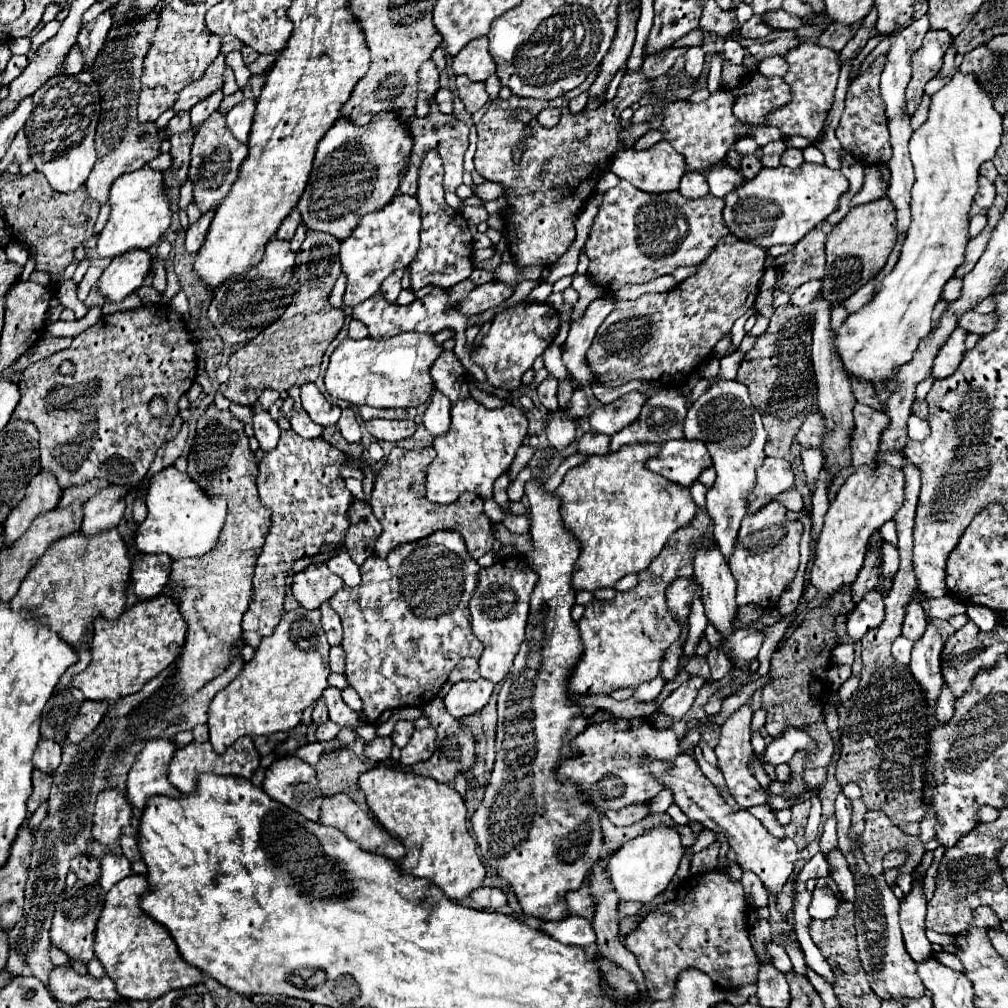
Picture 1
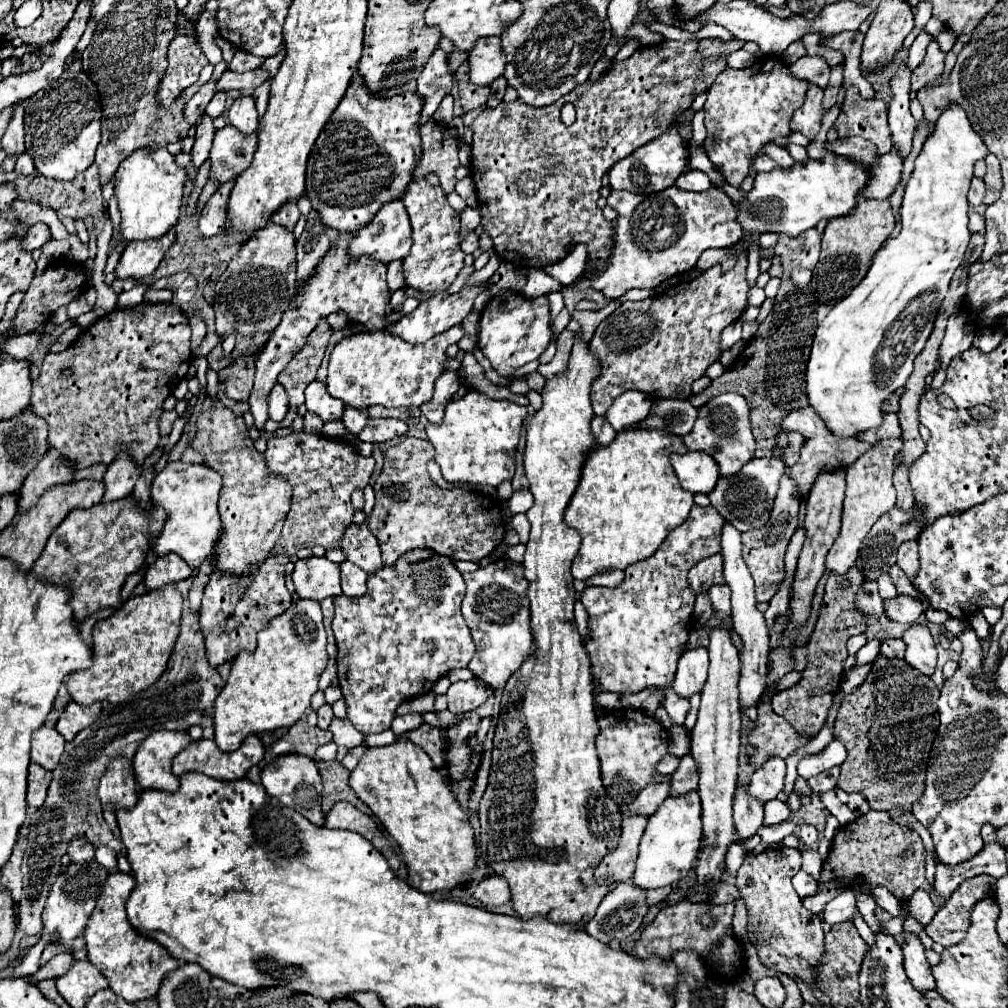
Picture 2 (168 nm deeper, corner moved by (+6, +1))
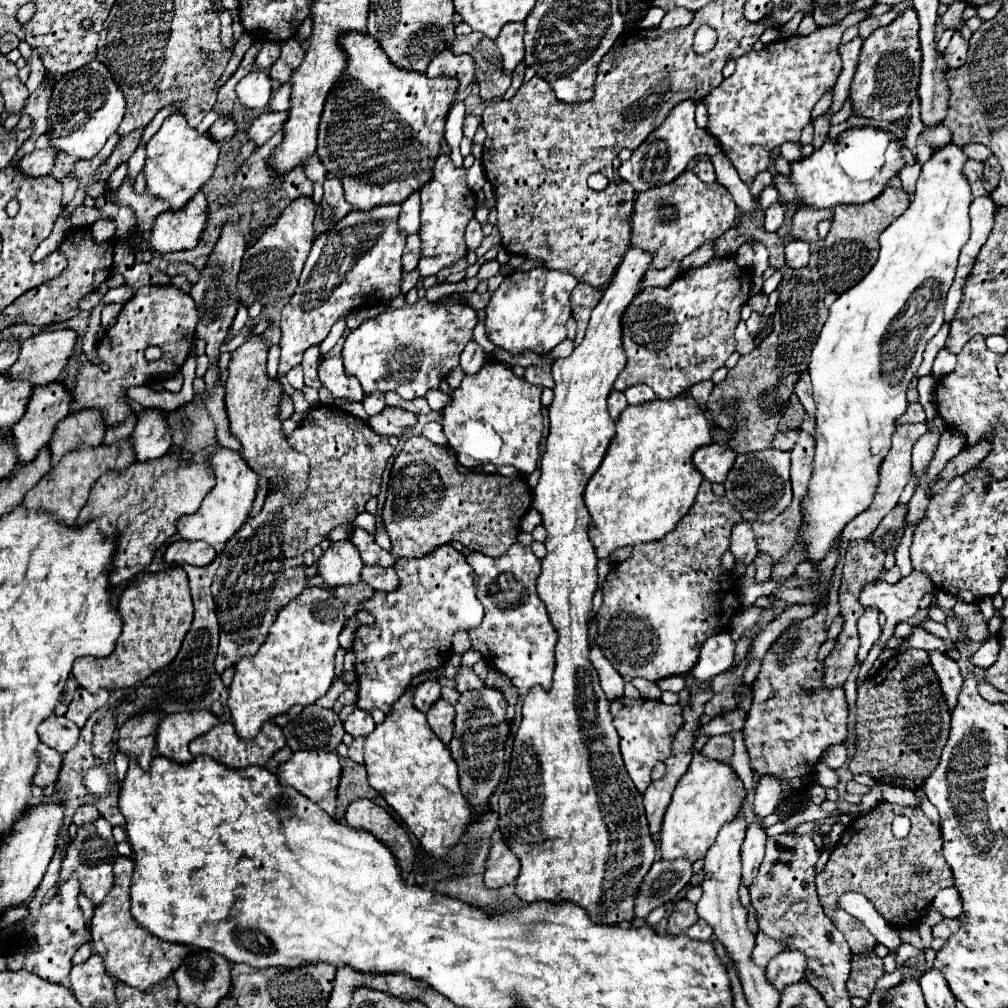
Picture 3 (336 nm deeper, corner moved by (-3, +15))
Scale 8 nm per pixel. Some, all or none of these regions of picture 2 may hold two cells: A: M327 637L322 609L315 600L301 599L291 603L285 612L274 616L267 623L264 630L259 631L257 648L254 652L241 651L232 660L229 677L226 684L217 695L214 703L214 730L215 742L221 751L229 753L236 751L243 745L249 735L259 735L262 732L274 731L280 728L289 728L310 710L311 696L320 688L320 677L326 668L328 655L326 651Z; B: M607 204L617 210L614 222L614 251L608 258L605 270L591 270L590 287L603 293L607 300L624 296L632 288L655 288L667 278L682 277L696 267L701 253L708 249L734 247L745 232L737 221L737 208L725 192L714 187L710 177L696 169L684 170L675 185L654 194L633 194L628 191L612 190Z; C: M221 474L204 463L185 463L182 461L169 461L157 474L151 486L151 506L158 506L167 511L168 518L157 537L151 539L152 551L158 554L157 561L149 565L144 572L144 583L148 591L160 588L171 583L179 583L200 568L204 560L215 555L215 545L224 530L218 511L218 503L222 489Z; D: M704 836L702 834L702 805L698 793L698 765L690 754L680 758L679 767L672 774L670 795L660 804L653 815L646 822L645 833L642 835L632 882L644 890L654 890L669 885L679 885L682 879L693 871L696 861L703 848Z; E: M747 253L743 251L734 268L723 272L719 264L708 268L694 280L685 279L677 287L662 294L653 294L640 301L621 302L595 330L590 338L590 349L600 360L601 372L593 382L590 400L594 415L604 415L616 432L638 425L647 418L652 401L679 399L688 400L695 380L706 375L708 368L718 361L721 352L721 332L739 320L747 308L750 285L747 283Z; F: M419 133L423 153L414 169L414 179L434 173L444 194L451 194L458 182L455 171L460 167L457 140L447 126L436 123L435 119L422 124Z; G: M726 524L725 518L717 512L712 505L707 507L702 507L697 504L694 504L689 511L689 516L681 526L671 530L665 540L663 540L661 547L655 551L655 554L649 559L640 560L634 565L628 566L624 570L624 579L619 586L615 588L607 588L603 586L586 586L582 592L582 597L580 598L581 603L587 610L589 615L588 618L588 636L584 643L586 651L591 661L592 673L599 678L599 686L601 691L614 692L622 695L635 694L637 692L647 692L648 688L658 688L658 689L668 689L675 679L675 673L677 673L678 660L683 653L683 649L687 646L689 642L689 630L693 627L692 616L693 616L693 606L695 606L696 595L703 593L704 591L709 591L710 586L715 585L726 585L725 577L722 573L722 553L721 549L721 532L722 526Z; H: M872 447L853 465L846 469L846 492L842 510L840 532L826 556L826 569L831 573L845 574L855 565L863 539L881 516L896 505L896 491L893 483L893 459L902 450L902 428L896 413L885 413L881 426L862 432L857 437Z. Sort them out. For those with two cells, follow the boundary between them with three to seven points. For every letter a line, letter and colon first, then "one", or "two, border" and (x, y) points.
A: one
B: two, border (675, 185), (691, 191), (703, 191), (713, 187)
C: two, border (159, 556), (169, 552), (176, 553), (193, 570)
D: two, border (697, 789), (690, 789), (684, 793), (670, 795)
E: two, border (652, 400), (646, 393), (635, 389), (627, 390), (612, 402), (604, 414)
F: one
G: two, border (718, 552), (704, 557), (688, 572), (688, 586), (696, 594)
H: two, border (899, 439), (883, 438), (872, 445)

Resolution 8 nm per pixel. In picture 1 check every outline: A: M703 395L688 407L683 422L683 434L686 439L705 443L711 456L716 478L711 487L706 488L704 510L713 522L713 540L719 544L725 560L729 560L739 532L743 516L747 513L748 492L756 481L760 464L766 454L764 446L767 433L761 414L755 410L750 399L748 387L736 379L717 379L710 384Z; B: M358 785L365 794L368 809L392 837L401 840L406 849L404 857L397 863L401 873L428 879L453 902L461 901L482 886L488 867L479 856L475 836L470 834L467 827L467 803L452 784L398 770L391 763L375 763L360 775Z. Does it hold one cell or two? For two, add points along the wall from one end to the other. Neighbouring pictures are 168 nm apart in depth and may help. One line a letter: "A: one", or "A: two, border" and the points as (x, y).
A: one
B: one

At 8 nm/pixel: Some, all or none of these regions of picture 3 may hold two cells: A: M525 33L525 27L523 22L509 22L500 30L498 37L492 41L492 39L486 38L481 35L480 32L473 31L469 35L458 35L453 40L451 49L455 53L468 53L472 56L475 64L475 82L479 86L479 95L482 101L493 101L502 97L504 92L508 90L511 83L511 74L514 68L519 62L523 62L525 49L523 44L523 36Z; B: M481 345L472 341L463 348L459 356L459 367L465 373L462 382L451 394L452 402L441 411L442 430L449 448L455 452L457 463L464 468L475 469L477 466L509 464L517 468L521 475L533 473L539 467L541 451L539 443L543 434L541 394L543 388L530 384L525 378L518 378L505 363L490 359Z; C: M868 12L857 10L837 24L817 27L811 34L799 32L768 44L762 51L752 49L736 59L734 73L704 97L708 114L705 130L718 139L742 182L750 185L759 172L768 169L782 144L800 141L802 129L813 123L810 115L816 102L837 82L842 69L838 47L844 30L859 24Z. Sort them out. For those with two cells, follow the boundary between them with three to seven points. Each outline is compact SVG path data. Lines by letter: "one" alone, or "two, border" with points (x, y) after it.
A: two, border (492, 41), (495, 43), (501, 57), (502, 69), (510, 75)
B: two, border (490, 359), (478, 371), (466, 374)
C: one

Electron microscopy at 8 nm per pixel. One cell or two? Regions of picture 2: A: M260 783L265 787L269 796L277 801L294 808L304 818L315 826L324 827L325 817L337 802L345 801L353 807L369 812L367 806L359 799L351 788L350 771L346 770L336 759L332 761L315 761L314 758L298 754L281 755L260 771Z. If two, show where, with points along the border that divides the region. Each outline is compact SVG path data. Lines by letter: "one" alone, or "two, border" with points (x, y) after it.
A: two, border (316, 761), (315, 765), (322, 784), (320, 808), (323, 815)

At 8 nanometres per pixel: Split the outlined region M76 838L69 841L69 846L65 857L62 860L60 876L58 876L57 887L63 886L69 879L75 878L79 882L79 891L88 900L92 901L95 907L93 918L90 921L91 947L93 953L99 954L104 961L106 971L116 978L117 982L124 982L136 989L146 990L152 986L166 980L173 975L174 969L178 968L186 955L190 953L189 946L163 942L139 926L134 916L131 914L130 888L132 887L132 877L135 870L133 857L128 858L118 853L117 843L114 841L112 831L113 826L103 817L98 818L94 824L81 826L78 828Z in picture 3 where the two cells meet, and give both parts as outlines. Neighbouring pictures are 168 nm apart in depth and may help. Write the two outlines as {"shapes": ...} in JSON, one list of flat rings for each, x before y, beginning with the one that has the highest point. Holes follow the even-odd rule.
{"shapes":[[[103,817,98,818,94,824,79,827,77,831,76,838,69,841,67,852,62,860,57,887,75,878,79,882,79,891,92,901,94,907,98,907,109,896,114,886,113,865,121,854,118,853,117,843,112,835,113,826]],[[120,855,115,860,113,865,114,886,105,901,95,907,93,918,90,921,90,943,93,953,101,956,106,971,116,978,117,982,124,982,133,988,146,990,173,975,174,969,182,964,191,948,163,942,136,922,131,914,130,903,130,888,134,870,133,857]]]}

